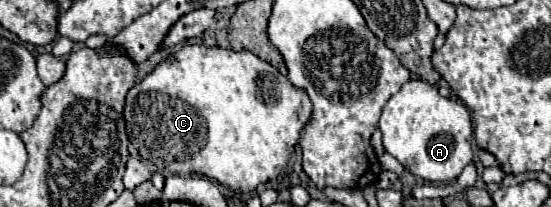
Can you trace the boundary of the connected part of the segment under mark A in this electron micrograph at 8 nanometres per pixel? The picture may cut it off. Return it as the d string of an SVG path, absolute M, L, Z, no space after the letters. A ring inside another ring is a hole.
M410 79L384 105L380 117L384 151L426 181L448 183L456 179L472 161L472 121L462 101L446 99L436 87L420 79Z

